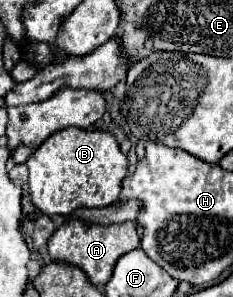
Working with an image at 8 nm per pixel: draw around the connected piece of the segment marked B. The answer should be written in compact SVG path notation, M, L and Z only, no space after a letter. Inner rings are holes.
M69 126L49 136L29 158L31 202L47 216L71 214L75 208L105 208L117 202L121 180L127 174L127 158L111 132L81 130Z

